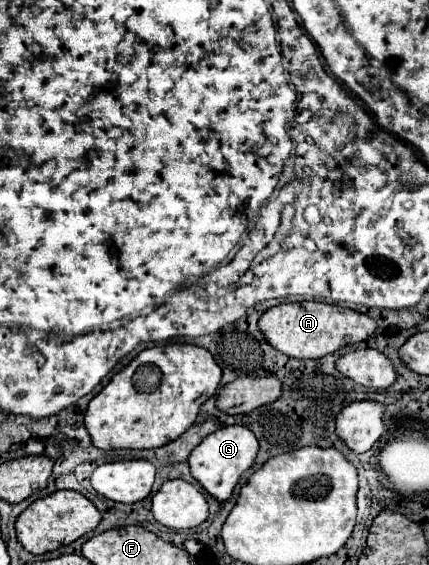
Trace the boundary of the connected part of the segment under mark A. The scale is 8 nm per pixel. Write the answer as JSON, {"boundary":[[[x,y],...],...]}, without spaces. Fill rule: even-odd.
{"boundary":[[[303,301],[303,303],[281,303],[267,309],[259,319],[259,329],[265,339],[281,353],[295,359],[321,359],[329,353],[335,353],[341,347],[367,341],[375,331],[377,323],[359,311],[321,303],[321,301]]]}

